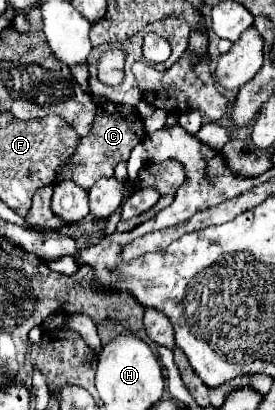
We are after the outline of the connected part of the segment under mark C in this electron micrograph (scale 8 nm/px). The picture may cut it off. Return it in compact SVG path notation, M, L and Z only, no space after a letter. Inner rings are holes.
M106 103L106 109L100 105L90 135L80 139L80 145L76 147L76 153L72 155L70 163L66 167L62 167L62 171L58 171L56 183L62 181L62 179L70 179L70 181L78 183L80 187L90 189L96 183L96 179L114 177L114 167L120 161L128 161L132 149L138 143L142 143L144 137L146 137L146 131L144 131L144 121L142 119L120 115L116 105L112 105L112 103Z

